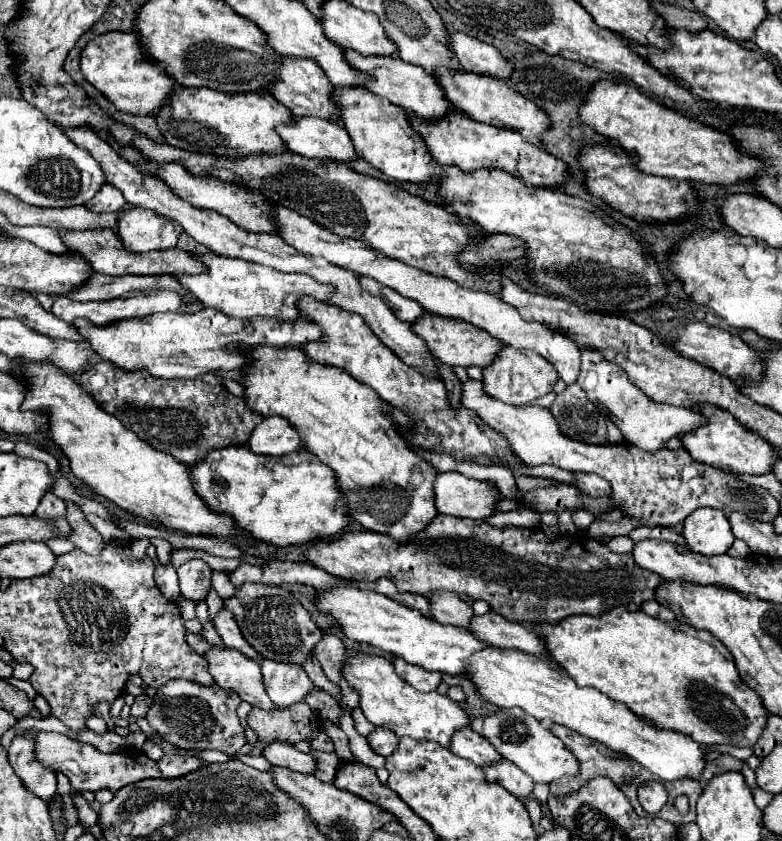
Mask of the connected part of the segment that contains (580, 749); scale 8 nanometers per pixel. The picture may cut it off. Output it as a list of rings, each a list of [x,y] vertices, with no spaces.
[[[555,724],[555,726],[551,728],[551,732],[553,732],[557,738],[561,738],[563,744],[565,744],[565,746],[577,756],[577,760],[581,762],[581,770],[579,770],[577,776],[565,776],[565,778],[555,780],[555,782],[551,784],[551,796],[557,796],[557,798],[567,796],[567,794],[579,790],[583,784],[587,784],[587,782],[593,780],[595,776],[607,776],[607,778],[611,778],[611,780],[625,792],[625,796],[631,800],[631,804],[639,804],[639,802],[637,802],[637,788],[639,788],[639,784],[645,782],[645,780],[653,780],[653,776],[651,776],[645,768],[641,768],[641,766],[635,764],[633,760],[629,760],[629,758],[625,758],[625,756],[621,756],[621,754],[609,750],[605,744],[599,744],[599,742],[595,742],[595,740],[587,740],[585,736],[579,736],[577,732],[571,732],[569,728],[561,728],[559,724]]]

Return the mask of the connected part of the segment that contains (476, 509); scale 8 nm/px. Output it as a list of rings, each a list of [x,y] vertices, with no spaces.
[[[439,472],[435,482],[435,508],[441,514],[487,520],[495,514],[501,492],[489,482],[471,480],[459,472]]]

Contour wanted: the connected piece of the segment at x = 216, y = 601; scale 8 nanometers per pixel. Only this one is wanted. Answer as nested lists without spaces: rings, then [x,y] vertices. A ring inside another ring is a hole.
[[[209,588],[207,598],[205,598],[205,604],[209,606],[209,620],[213,620],[213,616],[217,614],[217,610],[221,610],[221,608],[223,608],[223,600],[217,596],[215,588]]]

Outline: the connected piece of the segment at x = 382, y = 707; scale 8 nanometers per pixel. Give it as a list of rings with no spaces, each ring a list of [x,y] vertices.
[[[349,656],[341,668],[347,682],[359,692],[361,696],[361,710],[369,722],[375,726],[385,726],[393,730],[399,738],[409,736],[415,740],[433,740],[443,744],[445,748],[451,746],[453,732],[471,726],[469,714],[461,708],[459,702],[451,700],[447,694],[439,692],[417,692],[411,688],[403,678],[399,678],[385,656]]]

